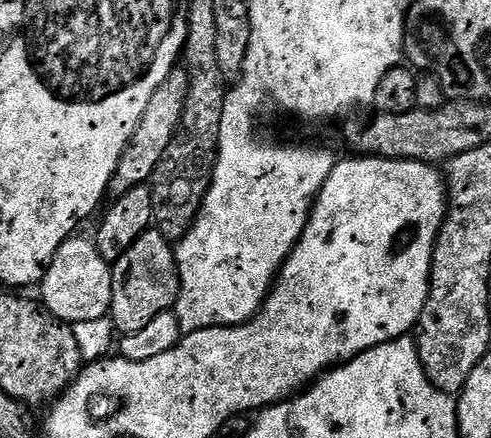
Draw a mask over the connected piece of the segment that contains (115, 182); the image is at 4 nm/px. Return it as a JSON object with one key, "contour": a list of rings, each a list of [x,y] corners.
{"contour":[[[174,67],[173,73],[151,94],[151,102],[147,102],[147,110],[143,110],[143,118],[129,140],[129,145],[123,150],[115,166],[115,172],[109,182],[108,195],[116,198],[127,194],[127,190],[148,185],[153,178],[153,172],[159,166],[163,154],[167,154],[167,146],[171,146],[171,138],[181,126],[183,106],[189,89],[189,75],[184,67]]]}

